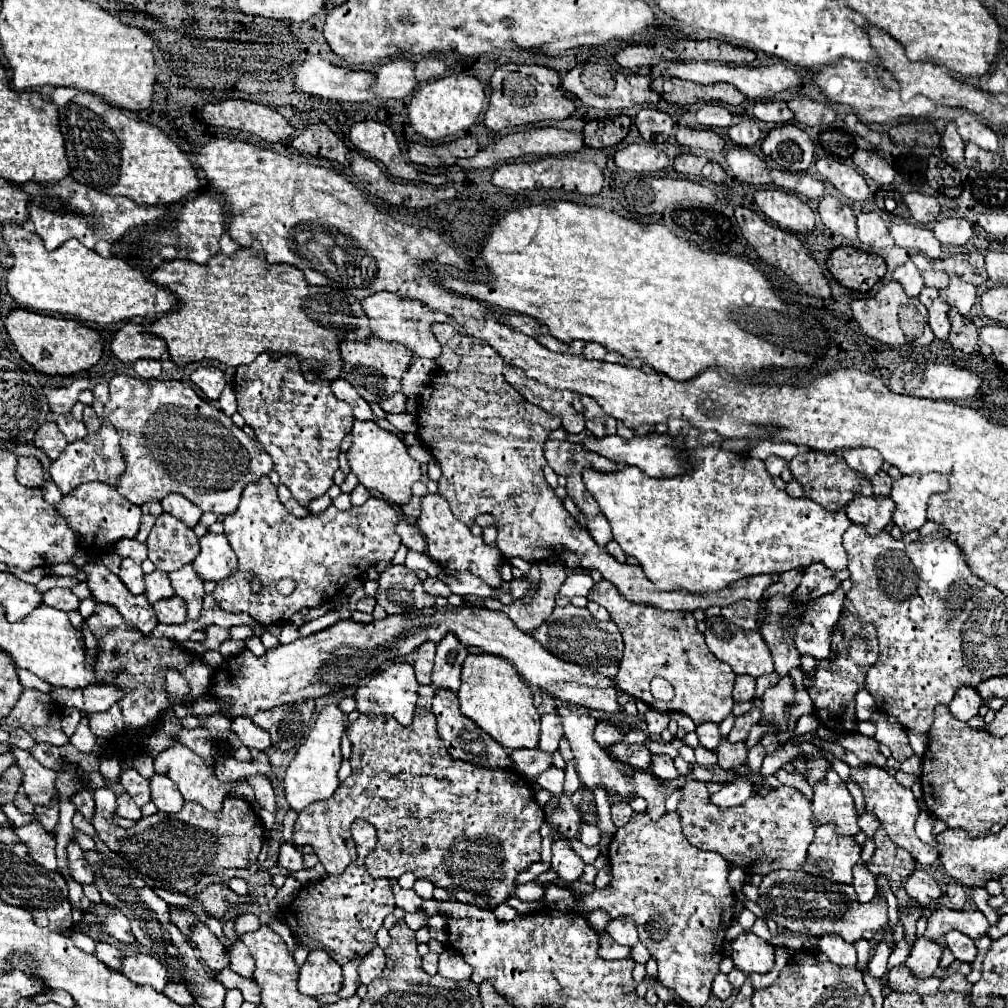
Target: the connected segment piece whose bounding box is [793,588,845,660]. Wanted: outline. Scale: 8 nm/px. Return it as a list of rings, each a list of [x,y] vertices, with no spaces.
[[[837,588],[831,594],[825,594],[813,600],[803,614],[803,622],[795,632],[795,648],[799,654],[809,654],[815,660],[823,660],[829,654],[831,628],[839,622],[839,612],[843,606],[845,592]]]

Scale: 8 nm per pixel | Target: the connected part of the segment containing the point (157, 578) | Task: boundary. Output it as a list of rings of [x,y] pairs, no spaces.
[[[153,570],[151,574],[145,574],[145,596],[147,596],[149,604],[159,602],[161,598],[173,596],[173,588],[171,588],[165,572]]]

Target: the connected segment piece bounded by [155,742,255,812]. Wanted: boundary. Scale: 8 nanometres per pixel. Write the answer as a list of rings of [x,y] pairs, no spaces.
[[[175,742],[175,746],[163,750],[163,754],[159,754],[155,758],[155,772],[167,774],[179,786],[179,790],[181,790],[181,794],[183,794],[183,798],[187,802],[201,804],[205,810],[211,810],[211,812],[219,812],[221,810],[221,804],[223,804],[225,796],[245,798],[249,802],[255,798],[255,792],[253,792],[253,788],[249,784],[243,784],[243,782],[233,782],[233,784],[219,782],[217,776],[215,776],[215,772],[193,750],[189,750],[181,742]]]

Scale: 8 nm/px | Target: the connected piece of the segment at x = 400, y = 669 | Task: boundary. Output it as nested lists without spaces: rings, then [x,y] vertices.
[[[393,664],[387,670],[383,670],[381,674],[373,676],[365,686],[361,686],[355,692],[355,700],[357,700],[357,710],[361,714],[389,714],[393,716],[397,722],[401,722],[403,726],[409,726],[417,708],[417,698],[419,698],[419,684],[415,680],[415,670],[411,664]]]

